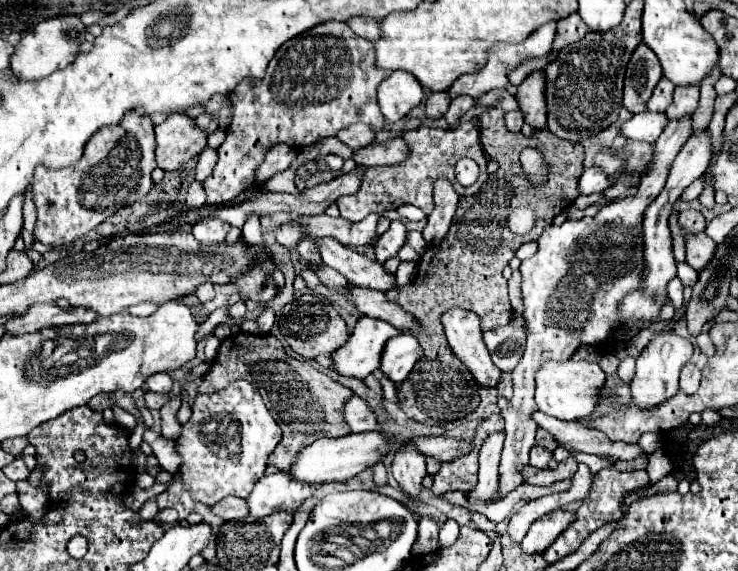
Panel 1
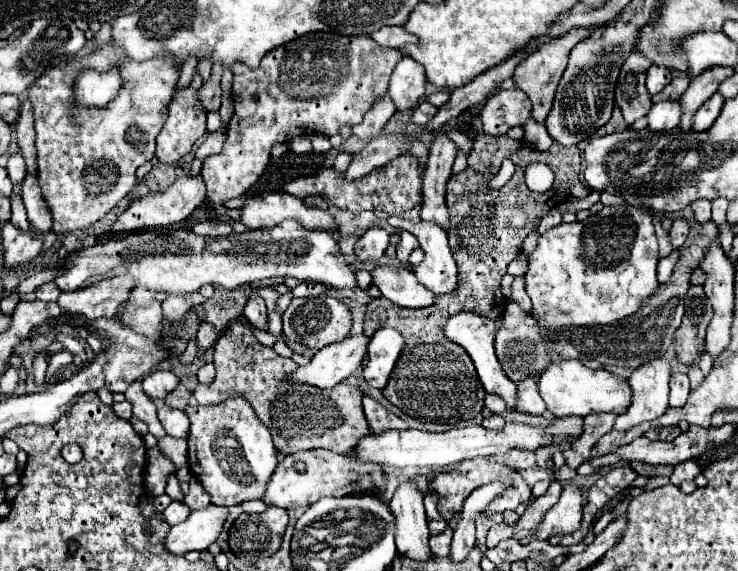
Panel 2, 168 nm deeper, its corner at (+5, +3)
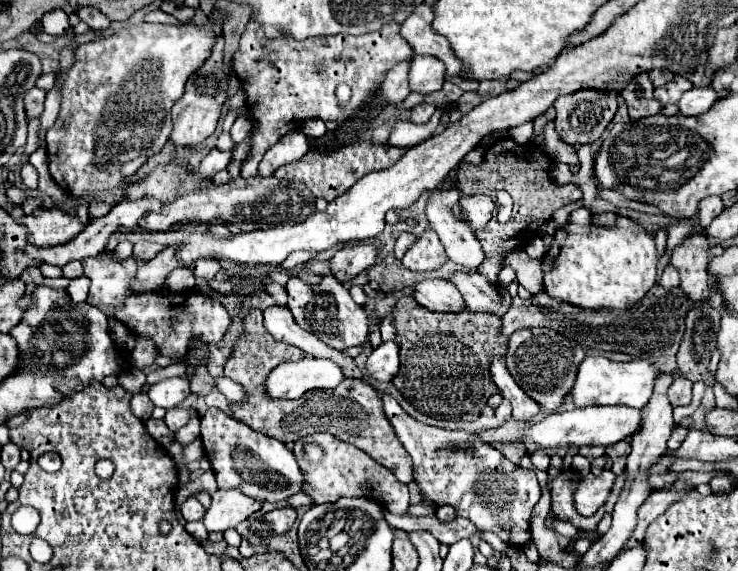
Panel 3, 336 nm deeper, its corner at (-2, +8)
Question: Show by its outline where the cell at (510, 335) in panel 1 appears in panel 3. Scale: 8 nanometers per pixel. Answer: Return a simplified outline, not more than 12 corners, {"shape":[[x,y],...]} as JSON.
{"shape":[[553,329],[511,335],[505,361],[547,411],[561,409],[585,351]]}

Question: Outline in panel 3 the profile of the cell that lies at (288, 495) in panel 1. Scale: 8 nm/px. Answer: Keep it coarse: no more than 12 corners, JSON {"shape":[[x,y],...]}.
{"shape":[[329,432],[295,443],[315,503],[369,497],[395,515],[407,485]]}

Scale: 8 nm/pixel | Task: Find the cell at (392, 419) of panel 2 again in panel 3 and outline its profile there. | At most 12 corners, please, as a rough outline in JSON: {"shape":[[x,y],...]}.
{"shape":[[383,395],[413,457],[439,507],[531,543],[541,497],[533,469],[469,431],[413,419]]}

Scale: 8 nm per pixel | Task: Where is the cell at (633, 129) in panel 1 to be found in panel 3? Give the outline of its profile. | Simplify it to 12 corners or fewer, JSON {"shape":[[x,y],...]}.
{"shape":[[693,87],[683,93],[679,113],[703,115],[717,101],[715,89]]}

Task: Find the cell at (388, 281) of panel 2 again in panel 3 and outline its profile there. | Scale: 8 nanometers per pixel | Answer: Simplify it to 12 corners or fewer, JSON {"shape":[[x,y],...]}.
{"shape":[[443,279],[415,287],[419,305],[437,313],[467,309],[463,295]]}

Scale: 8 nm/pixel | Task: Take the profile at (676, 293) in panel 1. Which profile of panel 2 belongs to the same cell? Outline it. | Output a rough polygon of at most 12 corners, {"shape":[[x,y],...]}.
{"shape":[[680,254],[658,262],[658,282],[668,284],[672,278],[672,268],[678,262]]}

